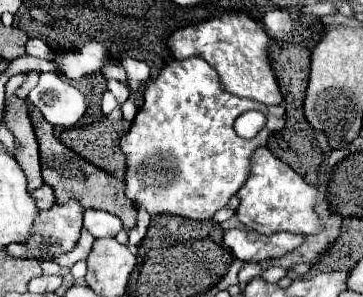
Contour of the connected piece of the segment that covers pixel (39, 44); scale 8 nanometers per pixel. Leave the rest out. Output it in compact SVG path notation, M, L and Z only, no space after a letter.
M30 39L26 45L26 53L40 57L40 59L48 59L48 61L54 59L54 51L42 39Z

